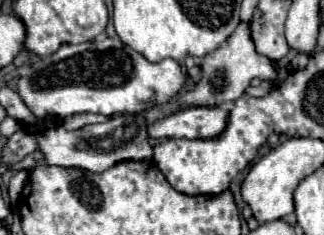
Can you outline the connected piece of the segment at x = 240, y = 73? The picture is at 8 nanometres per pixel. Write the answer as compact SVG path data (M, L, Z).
M239 23L239 27L235 29L235 33L229 37L229 41L225 41L225 45L221 45L221 49L217 49L213 55L205 57L203 61L203 77L201 81L195 85L193 91L189 93L181 93L179 99L183 103L183 107L191 107L191 105L219 105L225 99L239 99L245 89L249 87L251 79L267 79L273 81L277 77L277 71L273 67L273 63L267 57L257 55L253 41L249 37L249 23Z

